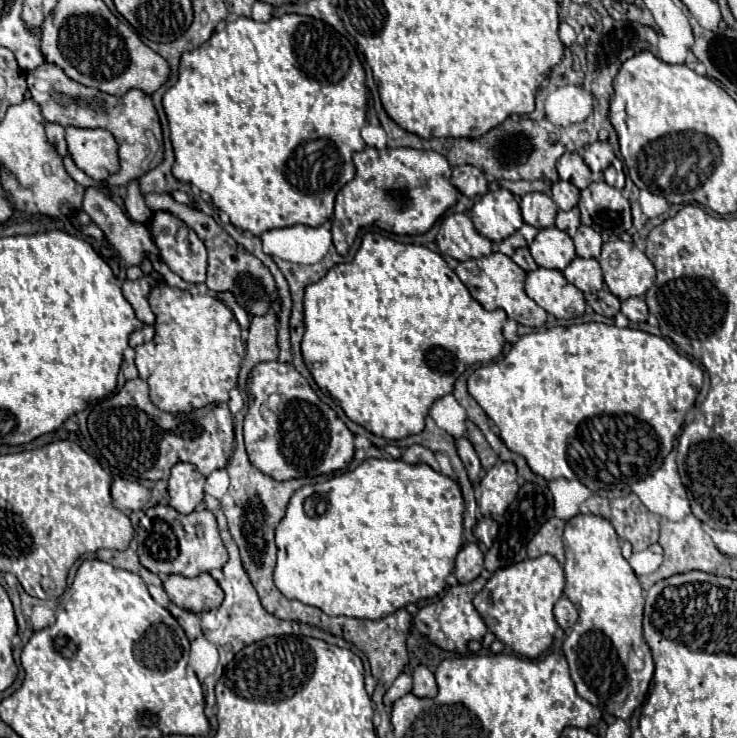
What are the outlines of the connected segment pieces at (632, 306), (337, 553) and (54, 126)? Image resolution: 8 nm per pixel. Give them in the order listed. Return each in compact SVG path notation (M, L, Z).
M641 296L637 298L629 298L621 302L621 312L631 320L631 322L645 322L649 312L647 312L647 304Z
M369 458L363 464L359 464L355 470L337 474L313 486L303 486L291 496L289 508L283 520L279 522L279 526L275 528L275 542L277 542L275 586L283 592L283 596L315 606L329 616L351 616L351 618L369 618L369 620L385 618L407 604L433 598L445 588L445 578L453 572L455 556L463 548L463 510L465 510L465 502L463 502L459 484L453 478L441 472L435 472L429 464L407 464L403 460Z
M47 122L45 124L45 130L47 130L47 138L49 142L57 148L57 152L61 156L67 154L67 142L65 142L65 126L57 124L57 122Z

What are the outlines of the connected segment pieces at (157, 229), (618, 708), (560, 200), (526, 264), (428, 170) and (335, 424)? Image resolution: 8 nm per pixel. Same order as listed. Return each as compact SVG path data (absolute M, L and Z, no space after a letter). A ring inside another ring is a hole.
M155 212L153 222L151 222L151 232L153 232L153 240L155 240L157 248L159 248L161 260L177 276L181 276L185 282L191 282L191 284L205 282L207 250L205 250L205 244L199 240L199 236L195 234L193 228L189 228L185 222L181 222L177 216L173 216L169 212Z
M577 514L569 518L565 524L563 544L565 544L563 568L567 578L563 592L579 610L579 618L563 642L563 652L569 662L571 678L581 698L591 702L593 706L607 710L615 718L629 720L633 710L643 702L649 690L649 682L653 678L653 658L641 628L643 604L645 604L643 588L635 572L631 570L629 562L621 556L621 542L609 520L595 514Z
M555 182L551 198L559 210L571 210L579 202L579 188L575 188L571 182Z
M519 248L511 258L513 258L513 262L515 262L519 268L523 268L525 272L531 272L531 270L537 268L537 264L535 264L535 260L531 258L531 254L529 254L527 248Z
M365 148L363 152L355 152L353 154L353 164L355 164L355 178L345 184L337 198L335 198L335 216L331 222L331 238L333 238L333 246L341 256L347 256L347 250L351 248L353 240L355 240L355 232L359 228L369 228L375 226L379 230L391 232L391 234L425 234L439 216L443 216L443 212L447 208L451 208L457 198L459 192L457 188L451 186L449 182L449 174L451 174L451 166L447 162L445 156L437 154L435 150L415 150L415 148Z
M259 362L247 382L247 414L245 414L245 446L249 460L253 462L255 468L259 468L263 474L271 476L273 480L293 480L293 478L305 478L305 476L321 476L321 474L331 474L341 468L347 468L349 462L353 460L355 454L355 444L353 444L353 432L345 426L345 422L331 410L325 402L319 400L319 396L313 392L309 382L297 372L297 368L289 362ZM271 394L279 396L279 406L277 410L271 410L265 406Z

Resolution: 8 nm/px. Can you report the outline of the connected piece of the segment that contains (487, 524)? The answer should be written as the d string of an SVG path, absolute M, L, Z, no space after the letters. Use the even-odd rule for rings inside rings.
M484 518L479 521L474 528L474 535L477 540L490 548L498 534L498 524L490 519Z

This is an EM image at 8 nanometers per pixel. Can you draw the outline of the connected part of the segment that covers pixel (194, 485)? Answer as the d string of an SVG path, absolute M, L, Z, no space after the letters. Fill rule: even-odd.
M175 464L169 478L169 506L181 514L191 514L203 502L203 486L205 478L193 464Z

